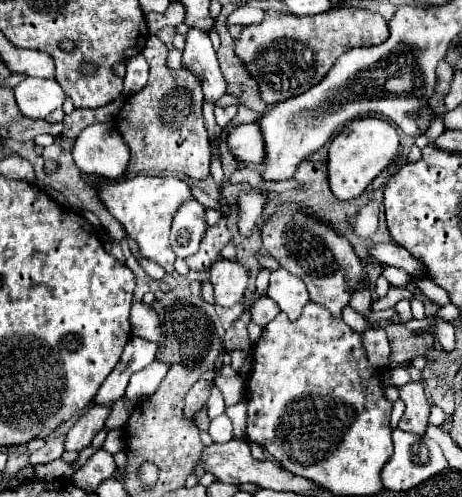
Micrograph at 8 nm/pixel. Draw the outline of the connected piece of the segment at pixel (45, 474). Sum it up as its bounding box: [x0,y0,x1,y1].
[32,459,72,481]

